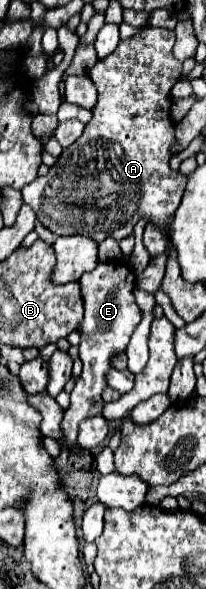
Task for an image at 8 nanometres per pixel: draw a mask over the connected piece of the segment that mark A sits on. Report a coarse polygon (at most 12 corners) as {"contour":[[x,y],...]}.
{"contour":[[173,30],[91,68],[93,120],[21,190],[53,234],[167,234]]}

